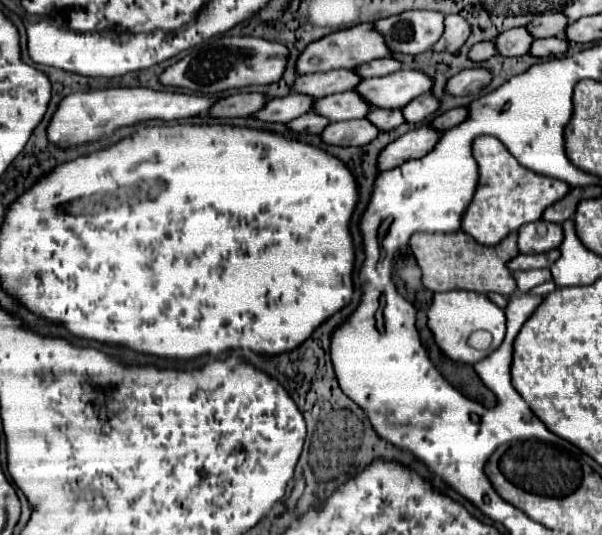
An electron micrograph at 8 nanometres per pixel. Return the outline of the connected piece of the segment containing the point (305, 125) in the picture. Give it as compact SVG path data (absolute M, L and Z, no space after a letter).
M309 112L309 114L305 114L305 116L295 118L295 120L293 120L293 122L289 122L287 126L289 126L291 130L295 130L295 132L321 134L321 132L325 130L325 126L327 126L327 124L329 124L329 120L327 120L327 118L323 118L323 116L319 116L319 114Z

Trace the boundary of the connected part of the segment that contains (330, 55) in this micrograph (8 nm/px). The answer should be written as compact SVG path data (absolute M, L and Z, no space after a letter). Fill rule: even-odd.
M361 22L357 26L351 28L343 28L337 30L333 34L323 36L321 40L311 42L303 54L299 56L297 62L297 74L311 74L311 72L327 72L327 70L335 70L335 68L355 68L361 66L365 62L371 62L375 58L387 58L391 56L391 48L385 42L385 36L381 32L375 30L375 26L371 22Z

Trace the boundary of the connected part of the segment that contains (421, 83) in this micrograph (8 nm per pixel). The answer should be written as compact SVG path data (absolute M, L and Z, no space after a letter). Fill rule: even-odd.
M403 68L381 78L367 78L355 90L375 108L403 108L413 98L431 92L433 78L421 70Z

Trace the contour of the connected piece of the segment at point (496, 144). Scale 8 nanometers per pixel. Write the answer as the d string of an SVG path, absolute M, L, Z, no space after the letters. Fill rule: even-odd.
M479 136L473 142L473 156L479 164L479 184L477 192L465 210L461 230L473 236L479 244L495 246L509 232L519 230L527 222L535 222L543 216L545 208L559 202L571 186L563 180L537 174L529 168L523 168L513 154L493 136Z

